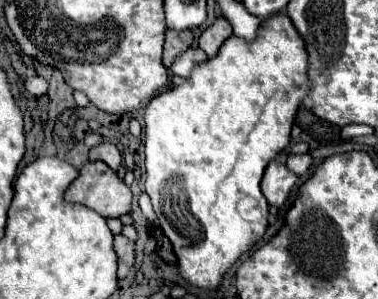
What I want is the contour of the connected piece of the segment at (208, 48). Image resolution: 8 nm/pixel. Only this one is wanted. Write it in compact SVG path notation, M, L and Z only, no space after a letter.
M221 17L211 27L207 27L199 37L199 47L207 53L207 57L215 57L219 53L219 47L233 35L231 25Z

